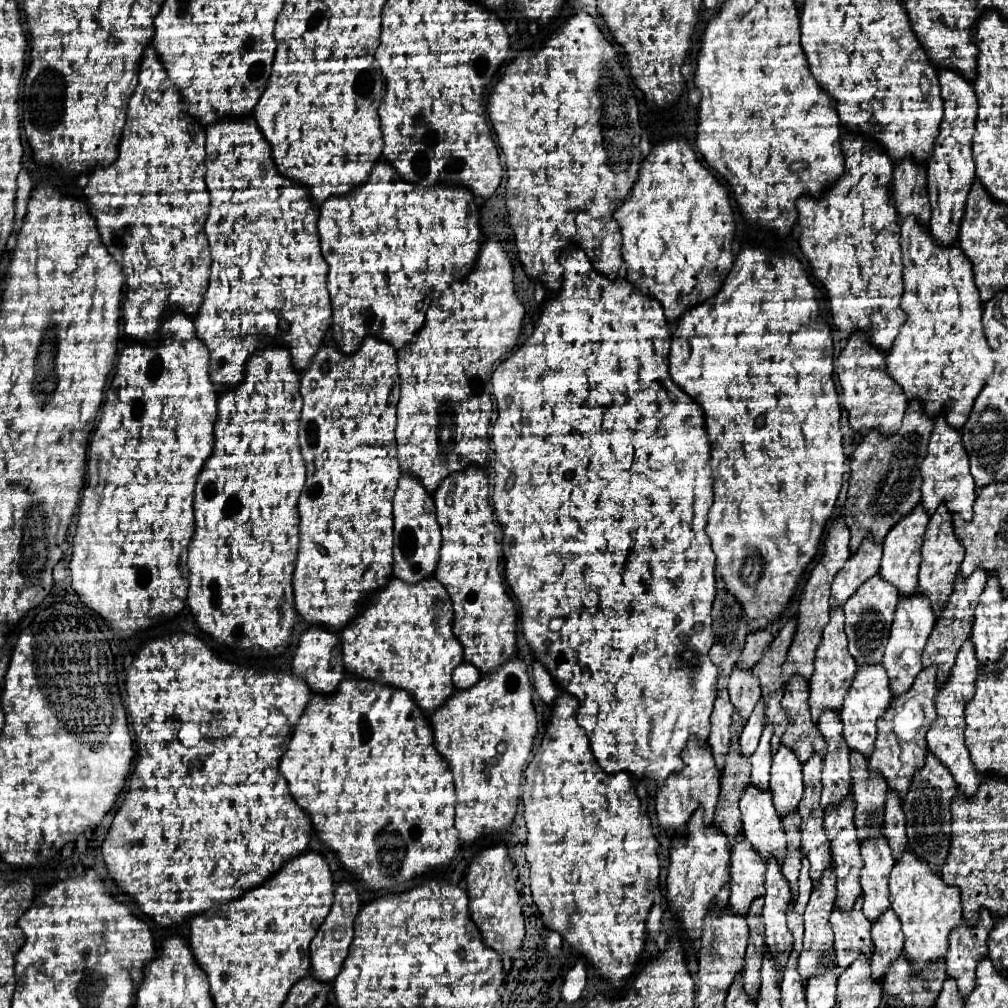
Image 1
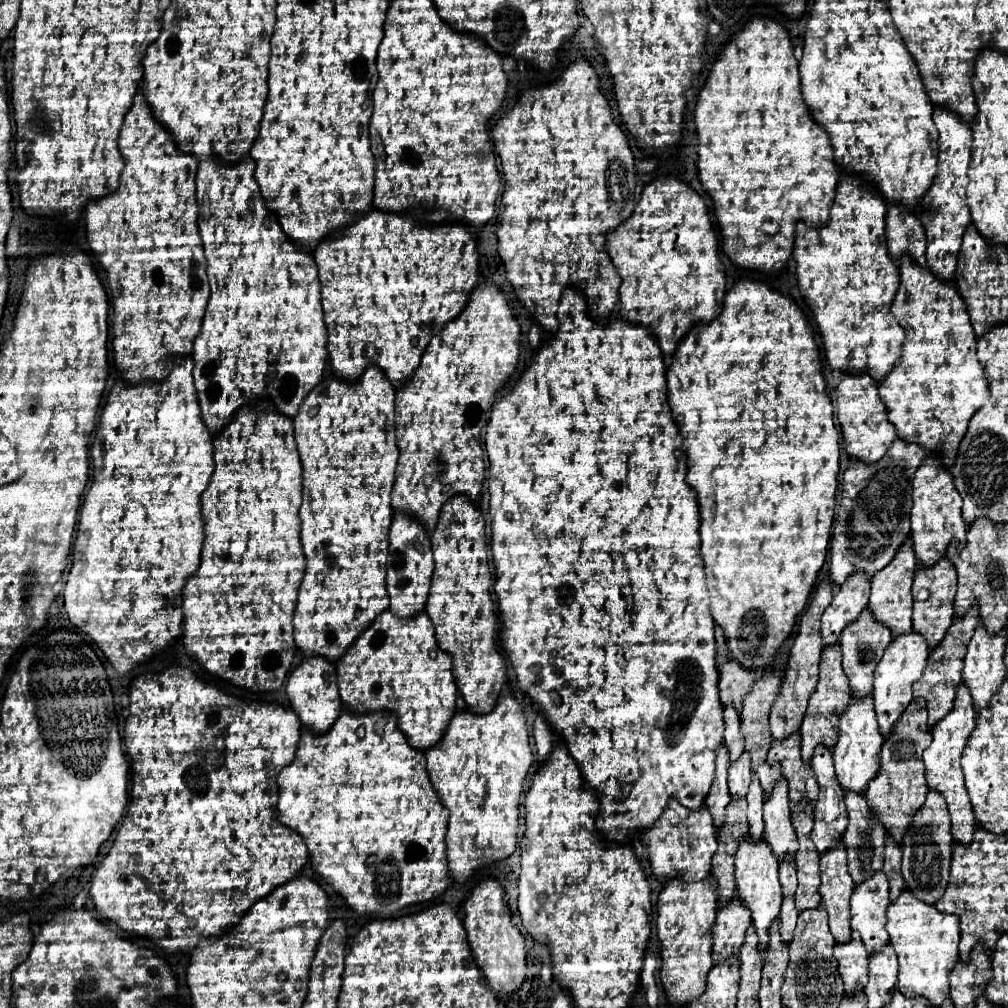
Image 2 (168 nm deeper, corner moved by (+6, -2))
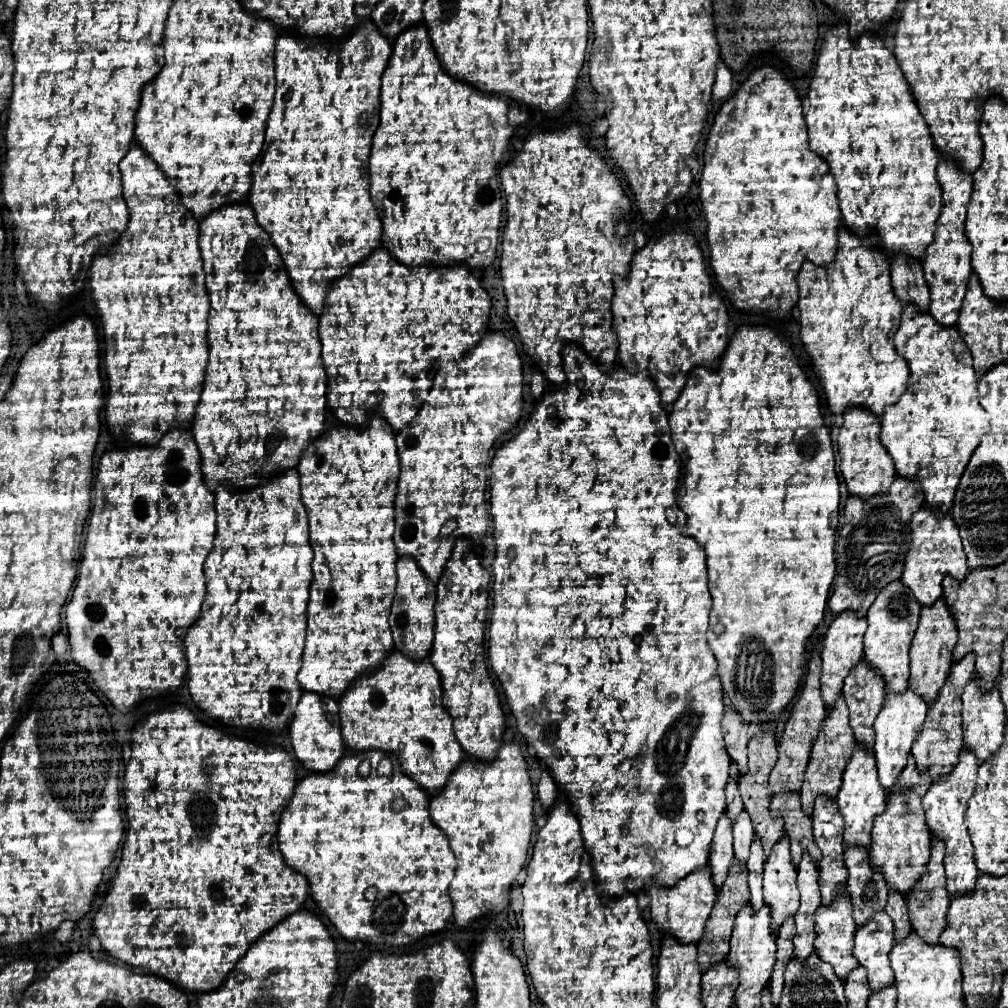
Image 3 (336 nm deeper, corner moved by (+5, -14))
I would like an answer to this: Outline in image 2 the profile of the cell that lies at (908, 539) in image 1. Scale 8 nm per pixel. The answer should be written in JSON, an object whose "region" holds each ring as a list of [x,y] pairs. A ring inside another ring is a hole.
{"region":[[[907,538],[905,544],[897,550],[897,556],[891,560],[891,564],[887,564],[881,572],[877,572],[871,578],[869,608],[871,608],[871,612],[875,614],[875,618],[879,622],[883,622],[885,626],[891,628],[893,636],[911,632],[911,606],[913,606],[911,582],[913,582],[915,570],[917,570],[917,556],[913,552],[913,540]]]}

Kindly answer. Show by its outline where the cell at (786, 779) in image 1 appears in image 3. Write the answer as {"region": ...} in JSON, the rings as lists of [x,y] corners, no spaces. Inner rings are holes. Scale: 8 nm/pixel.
{"region":[[[786,836],[772,848],[764,864],[764,904],[770,908],[774,934],[778,934],[782,924],[796,914],[800,904],[796,870],[790,862],[790,844]]]}

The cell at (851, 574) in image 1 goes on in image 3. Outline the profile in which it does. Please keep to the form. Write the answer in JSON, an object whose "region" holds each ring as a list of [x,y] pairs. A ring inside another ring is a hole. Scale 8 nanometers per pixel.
{"region":[[[842,612],[842,616],[838,616],[826,636],[824,636],[824,642],[822,642],[822,698],[826,702],[826,708],[834,708],[838,696],[842,694],[842,686],[844,686],[844,680],[846,676],[850,674],[850,670],[862,660],[864,652],[862,652],[862,638],[864,638],[864,632],[866,632],[866,620],[864,618],[858,618],[854,616],[854,612]]]}

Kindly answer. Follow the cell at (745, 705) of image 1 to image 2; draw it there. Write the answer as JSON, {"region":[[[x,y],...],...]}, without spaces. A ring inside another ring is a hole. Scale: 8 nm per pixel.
{"region":[[[733,704],[725,706],[725,744],[731,752],[731,760],[737,760],[743,752],[743,732],[741,732],[741,718],[737,716],[737,710]]]}

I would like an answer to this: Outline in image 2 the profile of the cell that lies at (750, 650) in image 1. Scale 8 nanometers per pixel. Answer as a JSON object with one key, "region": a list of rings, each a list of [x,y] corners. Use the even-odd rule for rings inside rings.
{"region":[[[733,658],[723,664],[721,678],[719,678],[719,692],[723,704],[735,704],[737,712],[741,712],[743,696],[749,692],[749,688],[755,682],[755,670],[741,668]]]}

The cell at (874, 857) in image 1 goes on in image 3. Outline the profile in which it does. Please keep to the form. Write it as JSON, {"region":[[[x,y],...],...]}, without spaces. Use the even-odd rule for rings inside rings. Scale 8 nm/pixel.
{"region":[[[882,910],[874,918],[856,930],[854,958],[868,972],[868,984],[872,992],[886,988],[894,982],[890,968],[890,948],[894,946],[894,924],[892,918]]]}

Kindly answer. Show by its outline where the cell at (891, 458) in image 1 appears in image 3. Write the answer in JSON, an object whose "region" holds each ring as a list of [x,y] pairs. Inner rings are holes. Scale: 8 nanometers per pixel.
{"region":[[[896,476],[886,496],[872,496],[866,502],[856,500],[854,496],[848,498],[844,508],[846,524],[838,530],[840,540],[836,542],[838,574],[834,580],[834,592],[828,600],[828,606],[834,614],[852,610],[860,618],[866,616],[878,592],[902,576],[904,558],[910,546],[910,520],[922,504],[924,494],[918,480],[906,480],[900,476]]]}

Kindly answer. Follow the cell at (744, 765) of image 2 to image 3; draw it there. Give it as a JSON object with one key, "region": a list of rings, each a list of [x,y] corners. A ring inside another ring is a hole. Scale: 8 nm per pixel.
{"region":[[[746,812],[738,816],[732,830],[734,830],[734,854],[736,854],[734,858],[738,860],[738,864],[742,864],[742,868],[746,868],[746,860],[750,856],[750,844],[754,840],[754,828]]]}

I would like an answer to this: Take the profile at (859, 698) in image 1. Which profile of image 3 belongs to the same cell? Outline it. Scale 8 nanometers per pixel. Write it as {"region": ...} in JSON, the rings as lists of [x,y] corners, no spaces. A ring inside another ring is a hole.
{"region":[[[856,744],[854,754],[846,766],[844,778],[842,778],[842,788],[836,798],[838,810],[844,818],[844,844],[846,846],[860,846],[870,850],[870,832],[874,818],[884,812],[886,808],[886,792],[878,782],[878,770],[876,770],[876,760],[874,754],[870,754],[864,746]]]}

